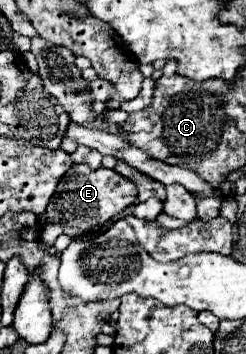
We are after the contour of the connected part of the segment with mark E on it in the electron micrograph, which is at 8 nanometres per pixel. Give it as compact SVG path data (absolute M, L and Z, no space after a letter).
M75 164L59 182L51 204L47 206L47 224L61 224L65 234L71 238L79 238L85 234L97 234L103 230L103 226L123 212L127 206L137 202L137 190L133 182L127 182L127 178L119 176L115 170L99 168L89 170L83 164Z

